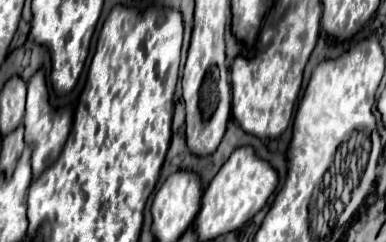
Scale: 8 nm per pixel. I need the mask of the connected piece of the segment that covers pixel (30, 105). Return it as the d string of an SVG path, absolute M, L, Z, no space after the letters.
M36 72L36 76L28 82L24 126L26 126L26 144L30 144L30 148L32 148L32 178L36 180L46 168L50 168L56 162L56 156L60 156L62 146L64 146L64 142L68 138L68 132L72 128L72 110L70 108L54 110L50 106L46 80L44 80L42 72Z

